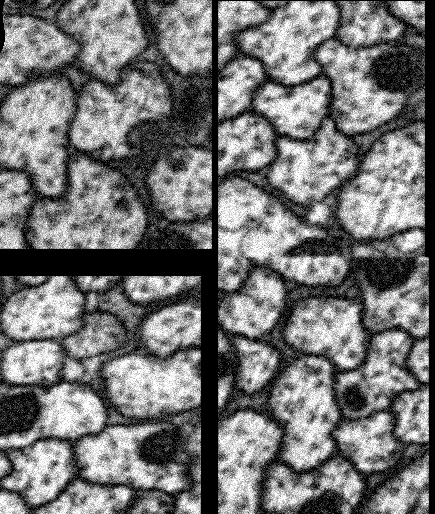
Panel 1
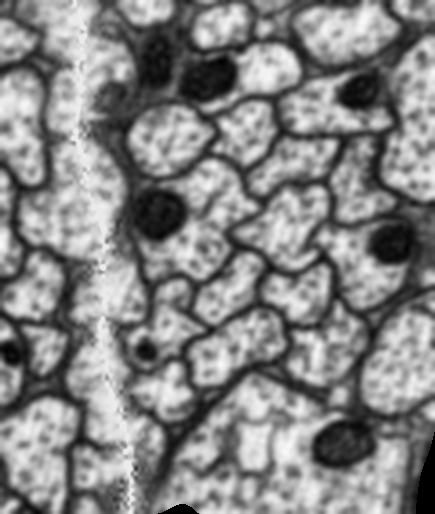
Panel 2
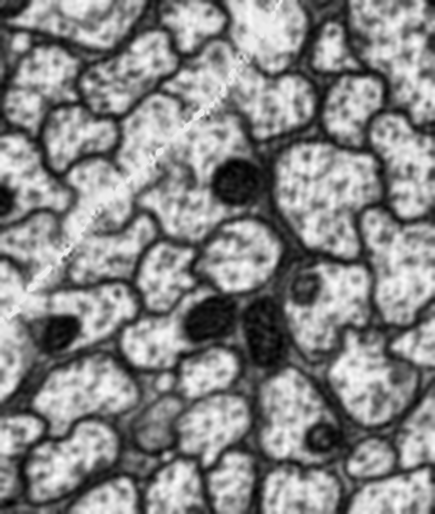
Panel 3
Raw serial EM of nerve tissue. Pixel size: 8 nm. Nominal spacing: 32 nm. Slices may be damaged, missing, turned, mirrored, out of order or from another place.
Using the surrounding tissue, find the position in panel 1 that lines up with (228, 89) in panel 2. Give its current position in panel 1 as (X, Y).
(27, 425)

